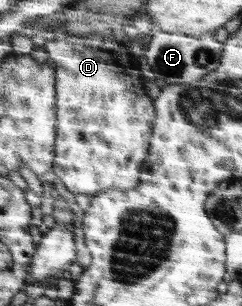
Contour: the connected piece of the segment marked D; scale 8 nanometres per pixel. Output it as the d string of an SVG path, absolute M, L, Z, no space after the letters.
M113 36L48 38L44 48L56 64L58 78L60 132L54 176L58 176L73 194L87 194L92 198L107 189L135 188L140 183L140 170L149 150L149 137L156 118L154 100L145 92L145 80L141 76L138 57L127 52L127 46L123 48Z

